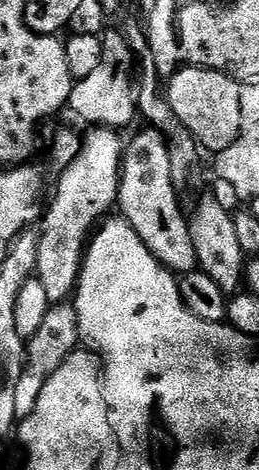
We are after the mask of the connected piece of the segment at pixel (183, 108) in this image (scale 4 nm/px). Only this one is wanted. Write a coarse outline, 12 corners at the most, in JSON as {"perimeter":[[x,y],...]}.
{"perimeter":[[185,65],[168,80],[175,117],[206,152],[241,132],[241,89]]}

